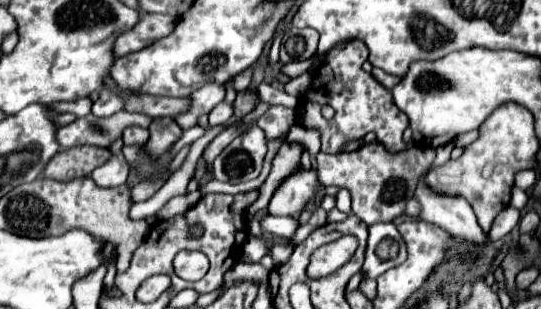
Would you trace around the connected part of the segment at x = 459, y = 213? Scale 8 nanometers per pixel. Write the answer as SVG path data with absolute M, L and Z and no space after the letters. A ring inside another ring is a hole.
M421 176L413 198L421 206L419 220L433 222L449 234L471 240L477 246L487 244L487 234L477 224L475 212L463 196L439 194L425 182L425 176Z

